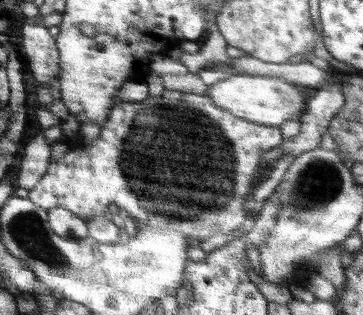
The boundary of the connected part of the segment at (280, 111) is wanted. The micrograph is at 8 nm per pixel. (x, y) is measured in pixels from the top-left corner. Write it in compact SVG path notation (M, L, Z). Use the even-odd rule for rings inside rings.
M241 73L209 85L209 90L205 94L209 95L218 107L231 111L235 116L249 122L279 127L291 118L300 118L307 108L309 99L307 93L299 90L295 83L282 78Z

